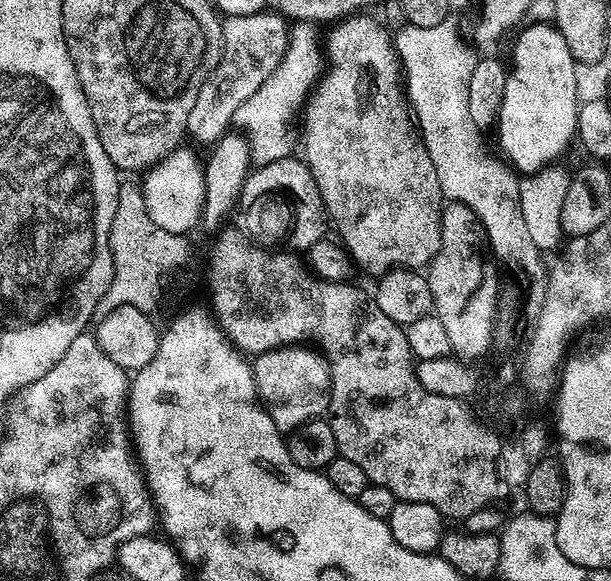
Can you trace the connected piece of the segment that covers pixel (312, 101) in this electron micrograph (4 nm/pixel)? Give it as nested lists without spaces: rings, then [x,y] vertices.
[[[349,16],[331,27],[328,34],[328,48],[326,44],[326,69],[320,74],[314,89],[306,99],[302,110],[302,150],[303,161],[308,163],[310,172],[318,184],[318,192],[328,209],[328,217],[334,223],[339,241],[347,248],[353,262],[361,271],[379,276],[387,270],[397,268],[424,268],[431,262],[440,247],[440,211],[442,209],[442,195],[438,184],[438,172],[434,172],[434,160],[430,160],[430,152],[426,152],[424,137],[420,135],[418,123],[410,109],[406,97],[406,86],[402,81],[402,67],[400,58],[396,54],[396,43],[393,35],[379,21],[368,16]]]

